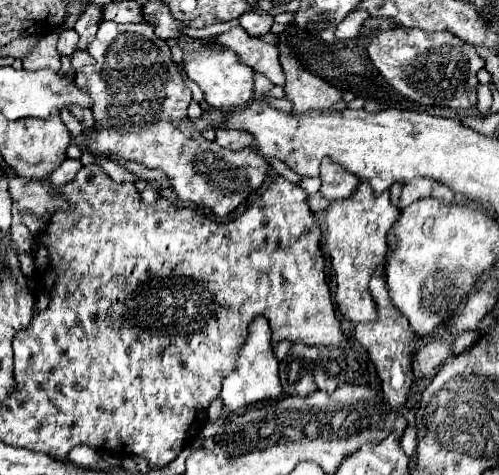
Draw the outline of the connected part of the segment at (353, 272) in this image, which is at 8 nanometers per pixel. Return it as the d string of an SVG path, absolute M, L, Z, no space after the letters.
M367 180L359 184L353 198L331 202L325 212L325 224L329 226L329 232L325 236L325 250L331 258L331 268L335 270L337 278L335 302L345 320L353 324L377 320L377 308L373 296L369 294L369 280L377 270L385 276L387 254L391 248L387 242L387 234L397 222L397 216L399 210L391 204L389 194L375 196Z

